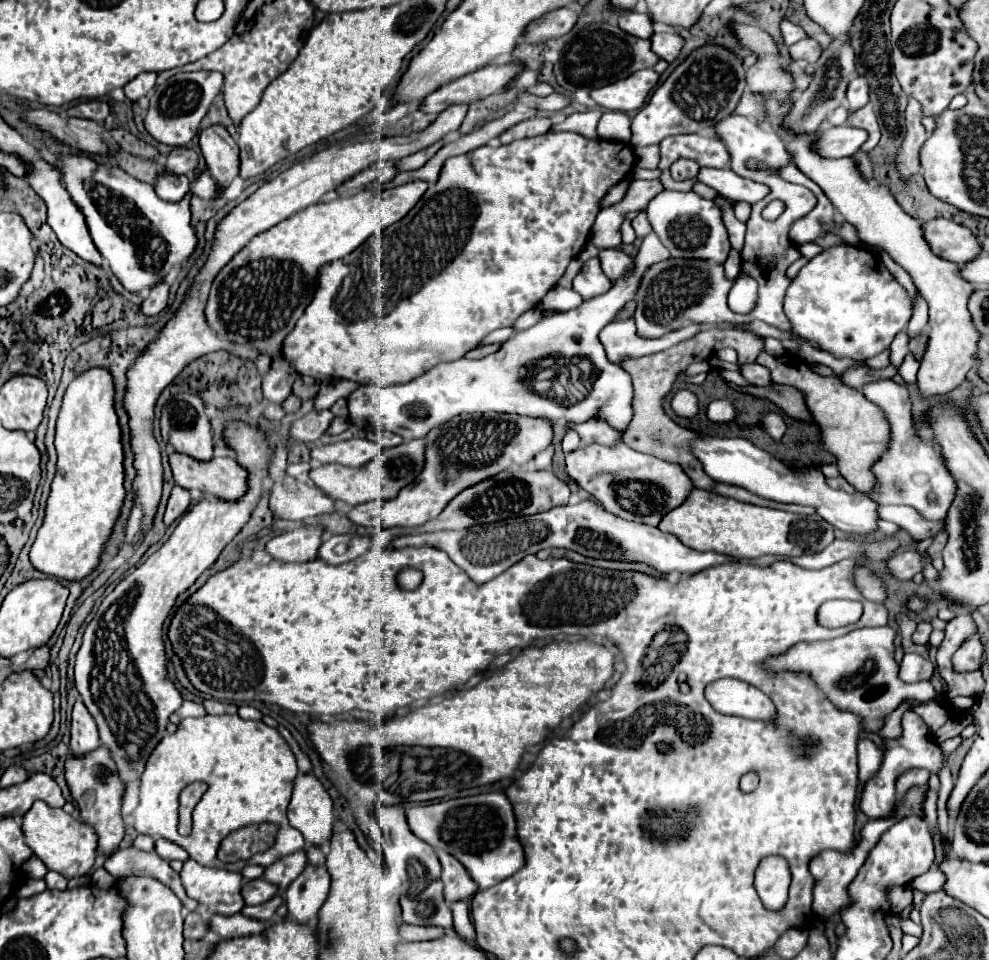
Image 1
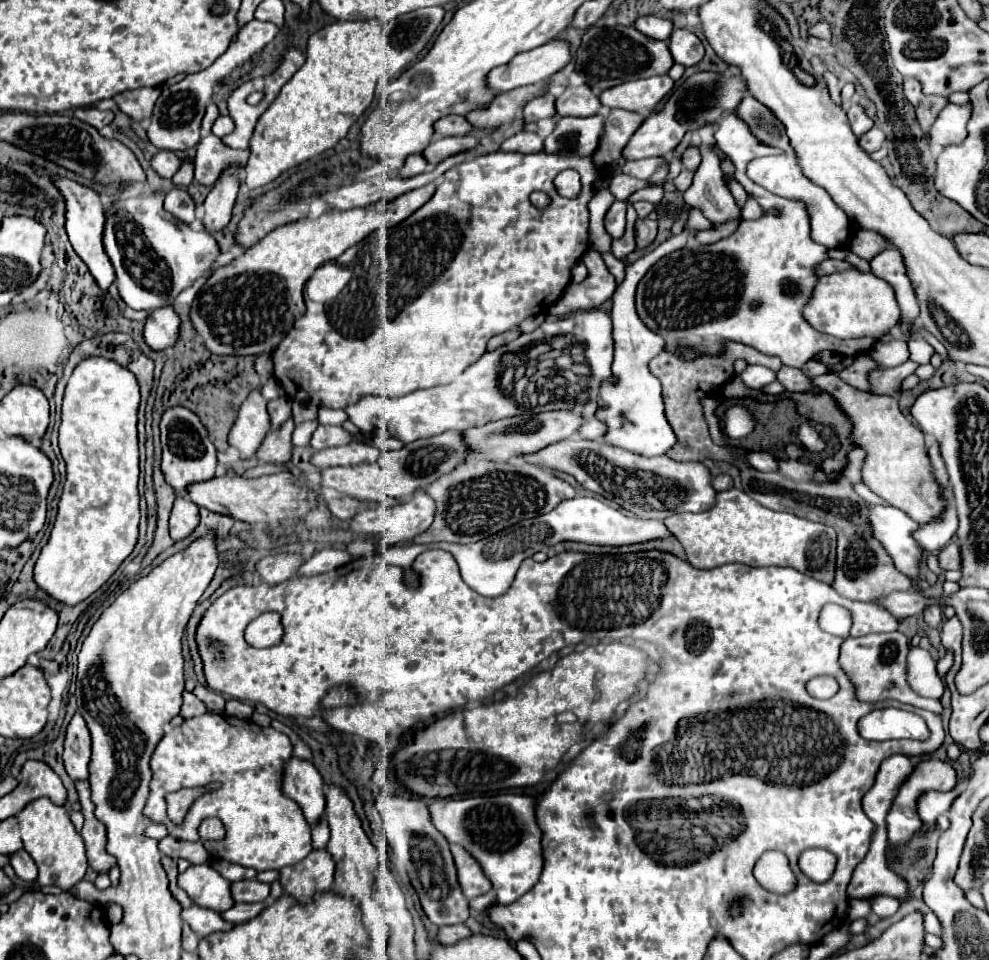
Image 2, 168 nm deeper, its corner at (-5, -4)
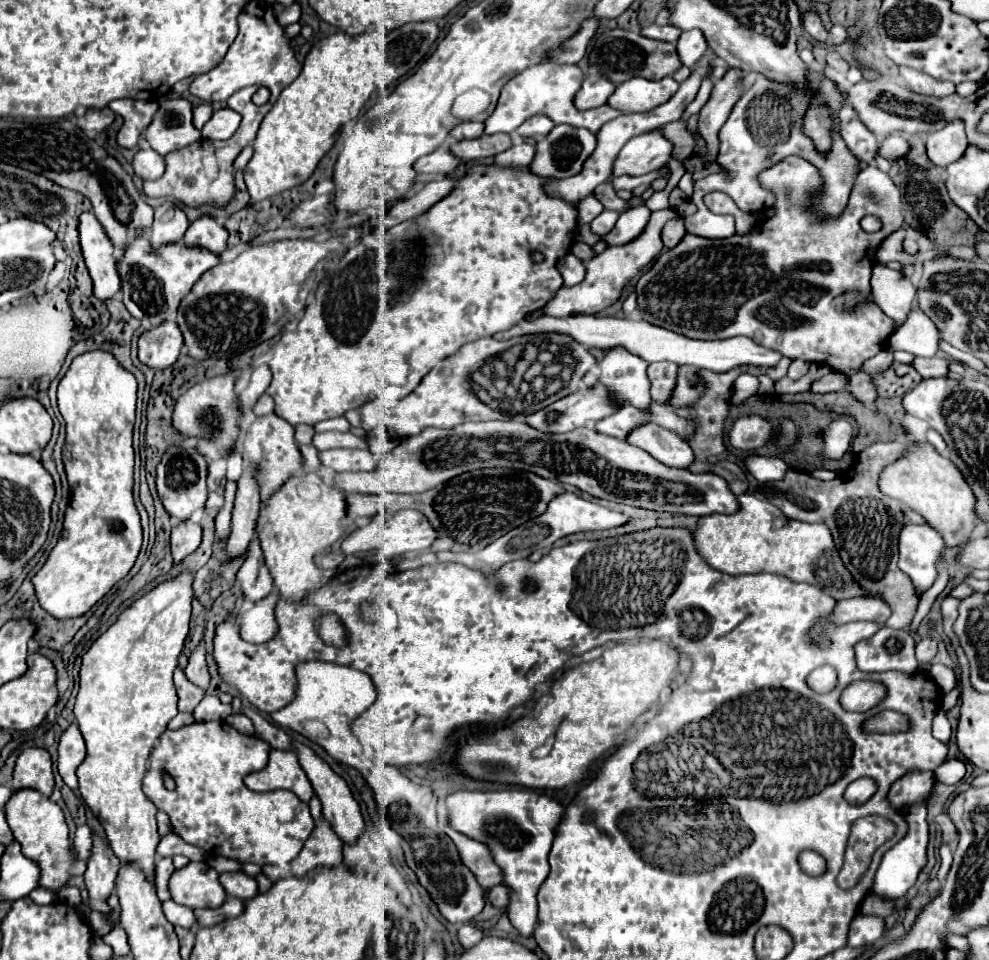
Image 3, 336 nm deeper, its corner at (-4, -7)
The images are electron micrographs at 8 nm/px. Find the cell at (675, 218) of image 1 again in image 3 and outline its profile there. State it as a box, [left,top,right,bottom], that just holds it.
[594,183,628,211]

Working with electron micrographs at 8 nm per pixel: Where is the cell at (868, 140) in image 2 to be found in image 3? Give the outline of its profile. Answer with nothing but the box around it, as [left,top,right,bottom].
[880,135,910,161]

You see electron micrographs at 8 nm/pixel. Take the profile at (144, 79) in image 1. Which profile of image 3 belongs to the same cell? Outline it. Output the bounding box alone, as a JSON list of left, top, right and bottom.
[108,99,158,149]

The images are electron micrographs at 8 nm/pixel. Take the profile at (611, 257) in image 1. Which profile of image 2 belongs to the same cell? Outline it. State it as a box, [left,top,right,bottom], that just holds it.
[595,209,712,456]

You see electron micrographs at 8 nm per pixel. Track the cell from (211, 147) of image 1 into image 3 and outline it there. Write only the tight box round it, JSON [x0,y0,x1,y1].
[182,215,228,255]

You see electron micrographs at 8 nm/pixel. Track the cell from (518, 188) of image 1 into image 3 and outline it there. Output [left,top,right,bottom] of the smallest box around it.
[266,165,578,427]

